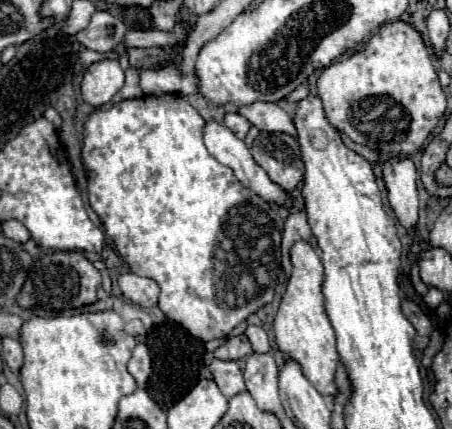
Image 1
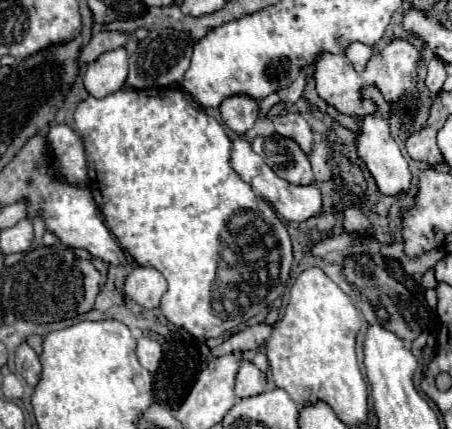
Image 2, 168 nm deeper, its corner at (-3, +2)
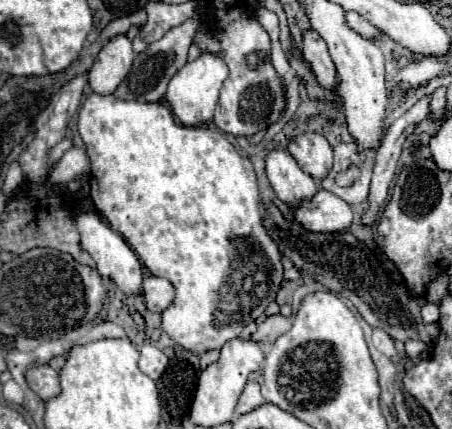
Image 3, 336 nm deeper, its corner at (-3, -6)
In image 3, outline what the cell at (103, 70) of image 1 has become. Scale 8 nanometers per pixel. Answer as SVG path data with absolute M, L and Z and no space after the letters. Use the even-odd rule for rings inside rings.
M125 34L113 36L95 58L95 64L89 72L89 86L93 92L107 96L113 94L121 80L129 74L133 64L131 40Z

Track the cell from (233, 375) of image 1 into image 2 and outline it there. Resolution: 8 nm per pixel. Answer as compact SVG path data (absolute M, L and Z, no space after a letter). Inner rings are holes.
M241 360L241 366L237 370L237 378L235 378L235 396L237 398L247 398L247 396L255 396L267 390L267 380L263 376L263 372L247 360Z

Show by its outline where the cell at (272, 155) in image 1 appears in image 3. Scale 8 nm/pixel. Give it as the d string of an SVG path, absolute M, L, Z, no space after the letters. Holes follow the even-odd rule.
M273 150L267 156L267 178L281 202L289 208L297 208L301 202L307 202L315 196L317 184L305 174L295 158L285 150Z

